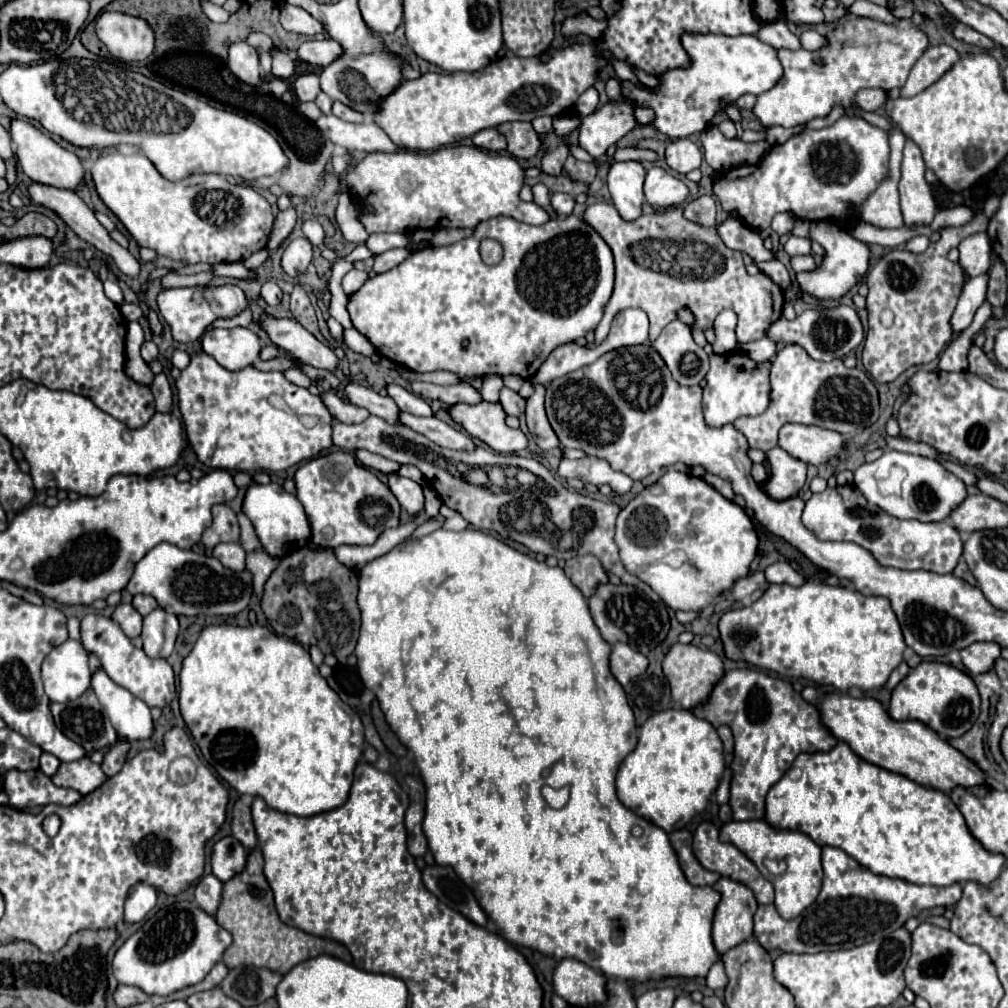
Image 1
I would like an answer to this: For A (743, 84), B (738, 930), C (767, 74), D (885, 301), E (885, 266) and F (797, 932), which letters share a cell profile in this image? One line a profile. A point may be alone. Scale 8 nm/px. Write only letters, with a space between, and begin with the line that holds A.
A C
B
D E
F

